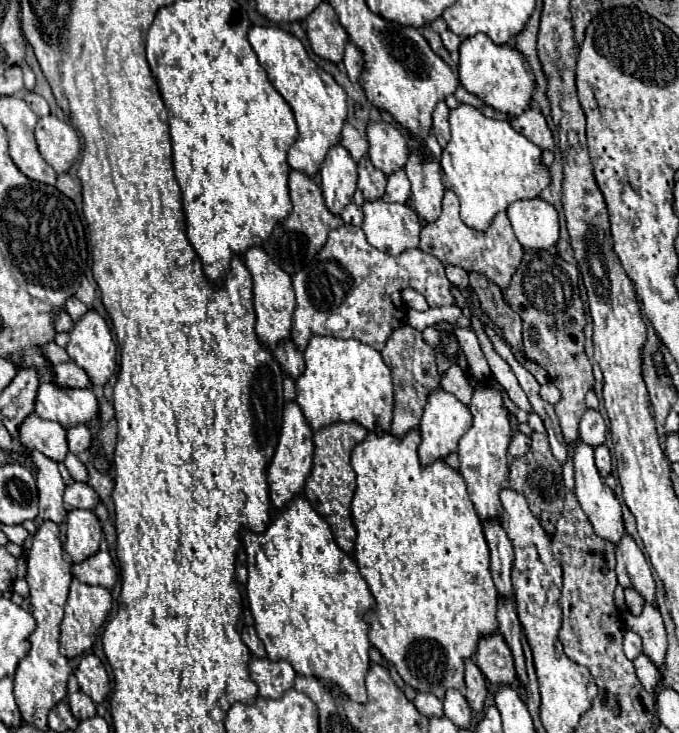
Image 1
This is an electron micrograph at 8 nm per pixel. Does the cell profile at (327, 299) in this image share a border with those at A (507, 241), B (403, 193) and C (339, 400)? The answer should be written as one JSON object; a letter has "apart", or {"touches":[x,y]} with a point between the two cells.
{"A":{"touches":[432,255]},"B":"apart","C":{"touches":[343,338]}}

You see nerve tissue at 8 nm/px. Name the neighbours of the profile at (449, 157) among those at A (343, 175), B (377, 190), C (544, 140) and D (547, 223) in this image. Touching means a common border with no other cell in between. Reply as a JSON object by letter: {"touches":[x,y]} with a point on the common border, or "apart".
{"A":"apart","B":"apart","C":{"touches":[524,136]},"D":{"touches":[521,199]}}

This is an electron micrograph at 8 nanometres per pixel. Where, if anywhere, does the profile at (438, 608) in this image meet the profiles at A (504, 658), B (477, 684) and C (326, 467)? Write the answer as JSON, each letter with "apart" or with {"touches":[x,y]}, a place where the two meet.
{"A":{"touches":[478,641]},"B":{"touches":[463,672]},"C":{"touches":[354,490]}}

